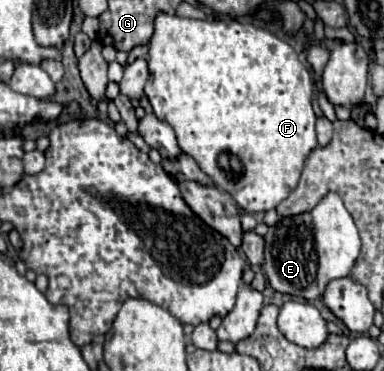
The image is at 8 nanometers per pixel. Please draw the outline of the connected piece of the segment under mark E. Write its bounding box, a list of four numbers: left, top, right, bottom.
[263,193,361,301]

